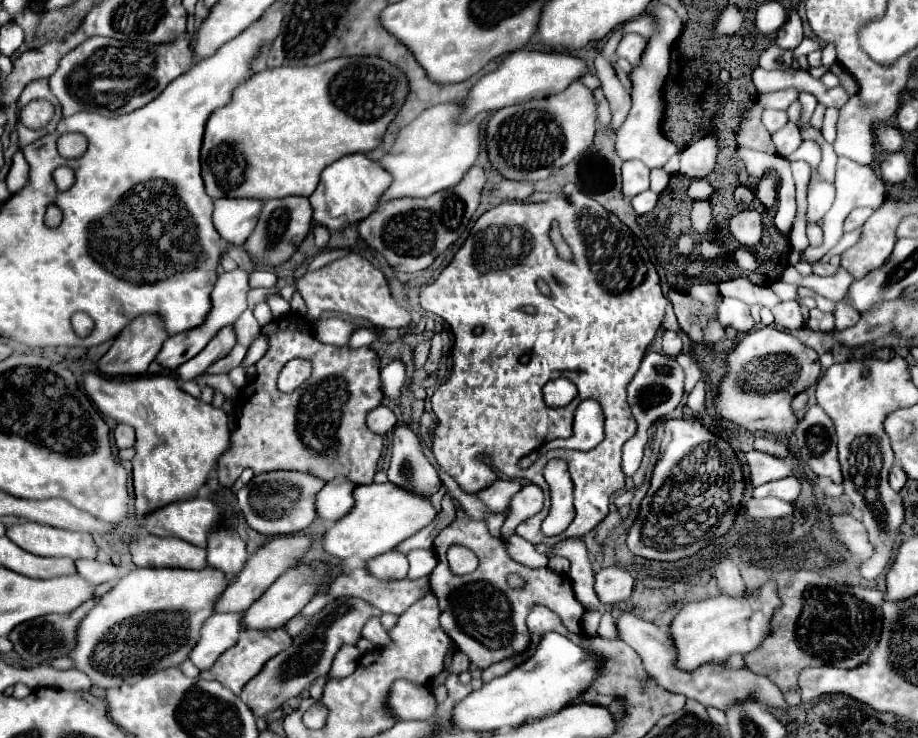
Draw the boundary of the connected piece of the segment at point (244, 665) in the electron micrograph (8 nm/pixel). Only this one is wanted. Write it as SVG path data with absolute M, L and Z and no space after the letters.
M248 628L248 630L242 630L238 644L236 644L234 648L228 648L228 650L216 660L216 664L214 664L210 670L202 672L200 676L206 678L206 680L218 680L218 682L222 682L222 686L226 686L226 688L232 690L234 694L240 694L240 690L244 688L244 684L246 684L248 680L252 680L272 656L276 656L276 654L282 652L282 650L286 650L290 644L292 644L292 642L290 642L290 634L288 634L284 628L270 630L270 632L254 632L254 630L250 630L250 628Z

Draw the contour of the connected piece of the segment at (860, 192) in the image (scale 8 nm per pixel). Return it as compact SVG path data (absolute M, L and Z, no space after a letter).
M837 154L838 160L836 164L836 202L832 204L832 208L828 210L828 214L824 216L824 224L822 224L823 231L825 232L825 241L821 247L809 246L803 253L802 259L805 262L813 262L822 258L827 252L829 252L840 240L843 235L843 223L858 206L870 206L870 208L880 208L884 202L886 202L886 186L884 186L884 180L878 178L874 174L874 170L870 168L870 164L866 162L856 162L856 160L850 160L850 158L844 158Z

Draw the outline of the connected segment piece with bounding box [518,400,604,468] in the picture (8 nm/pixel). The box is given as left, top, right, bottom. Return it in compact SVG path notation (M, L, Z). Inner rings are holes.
M582 400L576 408L576 420L574 420L574 434L566 440L552 440L542 445L542 448L530 452L520 460L520 468L528 468L538 460L538 456L554 448L566 448L566 450L592 450L604 439L604 414L596 400Z

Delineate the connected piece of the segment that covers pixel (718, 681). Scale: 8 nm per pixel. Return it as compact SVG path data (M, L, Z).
M622 612L616 618L616 628L618 628L618 636L620 640L624 640L628 646L632 646L638 656L644 662L646 672L658 682L662 684L666 690L674 692L674 694L684 694L686 698L694 698L704 706L714 706L718 710L726 710L734 704L740 704L744 700L754 700L760 706L774 710L774 708L790 708L790 704L784 700L782 690L770 682L766 676L754 674L748 668L738 668L732 670L724 664L704 664L692 672L684 672L676 668L676 646L674 640L670 638L670 632L666 628L660 628L652 622L646 622L638 616L634 616L632 612Z

